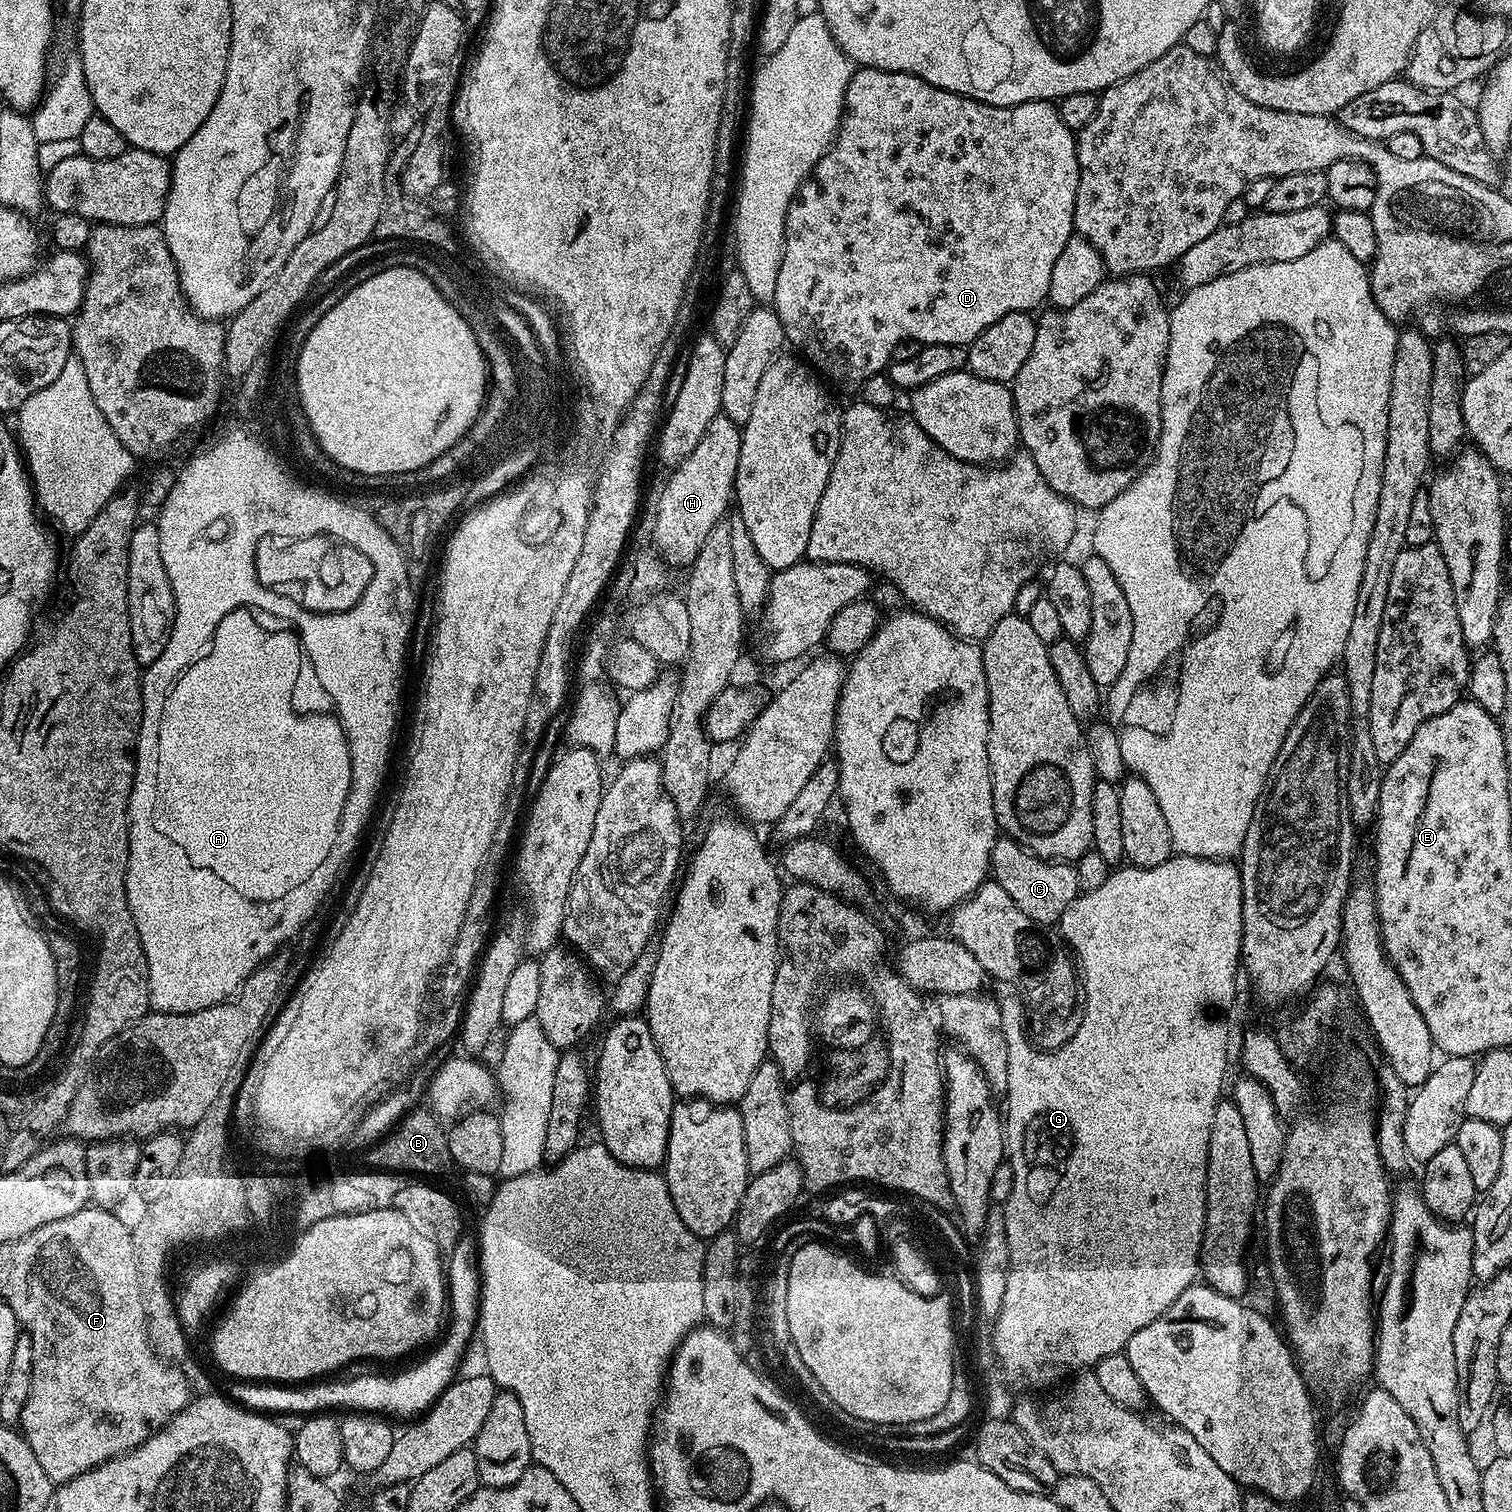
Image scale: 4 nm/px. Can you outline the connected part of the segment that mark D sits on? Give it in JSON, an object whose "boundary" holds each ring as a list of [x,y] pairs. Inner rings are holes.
{"boundary":[[[865,67],[853,71],[850,86],[844,99],[844,113],[840,119],[840,129],[836,132],[836,139],[832,141],[832,147],[828,149],[827,154],[816,164],[816,169],[813,170],[812,175],[796,191],[796,196],[792,200],[792,205],[788,207],[788,213],[786,214],[782,266],[778,266],[778,287],[774,290],[774,298],[772,299],[778,318],[782,322],[785,341],[789,345],[793,344],[797,348],[795,351],[813,369],[819,370],[821,368],[834,383],[859,386],[866,382],[866,378],[881,375],[887,369],[892,360],[894,346],[898,346],[900,340],[916,340],[921,346],[926,344],[959,344],[967,346],[971,344],[974,338],[978,338],[978,334],[982,334],[982,330],[986,330],[986,326],[998,322],[998,318],[1002,318],[1011,312],[1031,313],[1033,311],[1032,308],[1038,307],[1040,303],[1043,305],[1048,299],[1050,274],[1054,271],[1054,262],[1058,262],[1058,254],[1062,254],[1066,242],[1074,235],[1072,219],[1074,218],[1074,206],[1076,205],[1076,195],[1078,194],[1076,137],[1077,133],[1071,132],[1066,126],[1066,122],[1062,122],[1059,107],[1051,100],[1022,102],[1021,104],[1003,108],[1002,106],[990,106],[977,100],[971,100],[962,94],[954,94],[950,90],[942,90],[938,86],[930,86],[930,82],[926,82],[914,74],[887,72],[886,70]]]}

